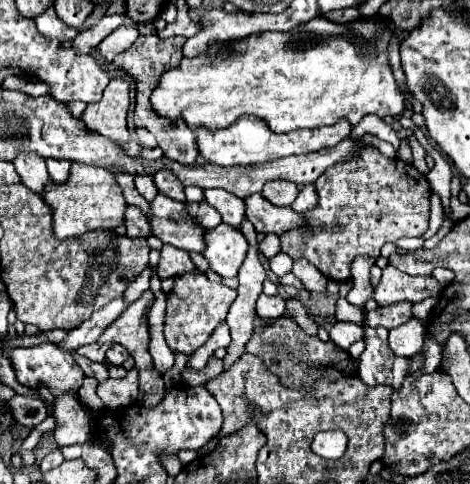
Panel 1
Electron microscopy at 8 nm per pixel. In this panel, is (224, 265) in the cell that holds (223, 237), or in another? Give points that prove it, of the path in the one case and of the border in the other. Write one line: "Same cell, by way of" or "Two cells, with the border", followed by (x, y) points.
Same cell, by way of (225, 256)

